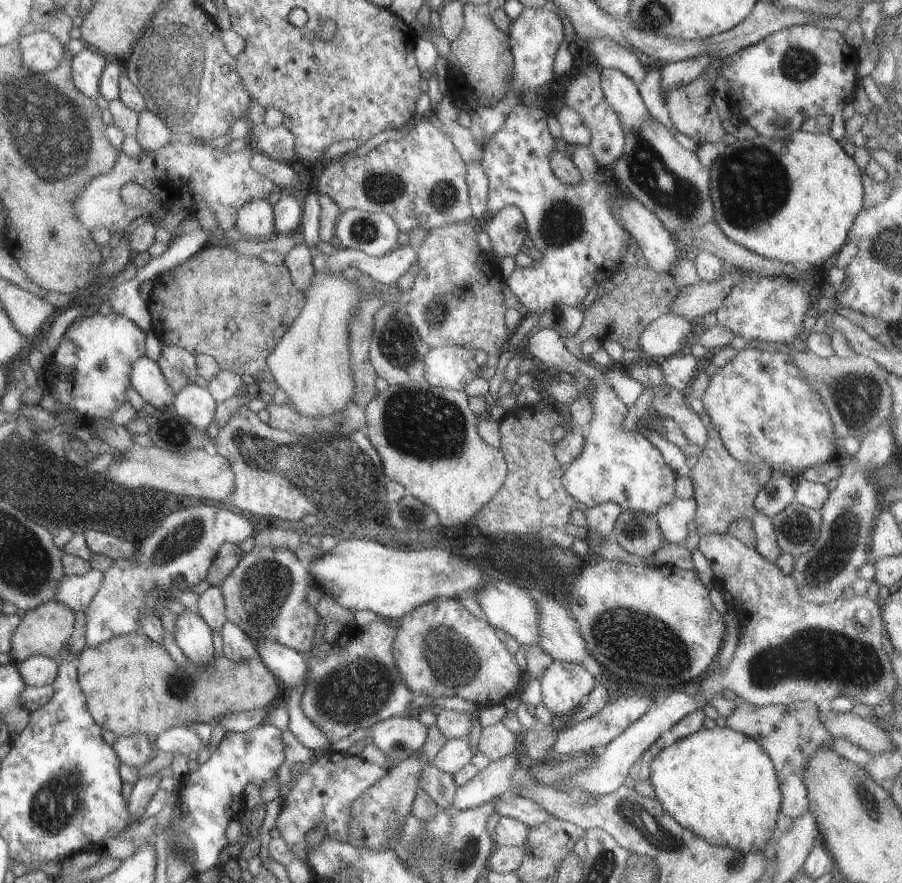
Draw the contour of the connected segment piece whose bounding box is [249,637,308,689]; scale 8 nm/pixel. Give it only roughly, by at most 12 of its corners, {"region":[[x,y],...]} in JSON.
{"region":[[249,639],[260,660],[291,689],[307,685],[307,655]]}

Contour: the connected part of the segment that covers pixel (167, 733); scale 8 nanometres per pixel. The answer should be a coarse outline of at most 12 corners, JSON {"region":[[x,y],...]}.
{"region":[[170,727],[153,740],[158,751],[202,752],[202,740],[188,727]]}

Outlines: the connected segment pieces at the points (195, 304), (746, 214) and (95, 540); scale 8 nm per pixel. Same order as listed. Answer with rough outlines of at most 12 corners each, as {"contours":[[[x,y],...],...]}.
{"contours":[[[204,246],[153,280],[153,332],[220,369],[266,359],[305,294],[283,262]],[[830,133],[721,147],[714,222],[825,269],[862,210]],[[88,529],[83,535],[93,553],[113,561],[134,554],[123,538]]]}

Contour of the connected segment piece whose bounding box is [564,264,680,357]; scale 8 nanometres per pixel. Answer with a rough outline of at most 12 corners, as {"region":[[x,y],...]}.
{"region":[[644,264],[617,278],[564,340],[590,337],[638,350],[642,331],[670,312],[672,276]]}

